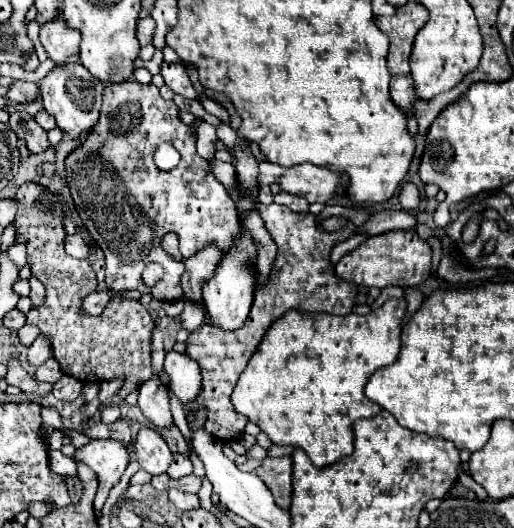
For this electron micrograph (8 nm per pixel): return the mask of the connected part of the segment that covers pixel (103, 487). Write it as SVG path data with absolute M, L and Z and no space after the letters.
M91 440L87 446L75 452L75 458L83 460L99 476L95 500L97 512L101 512L109 490L119 482L131 460L131 448L127 444L119 444L119 440Z

